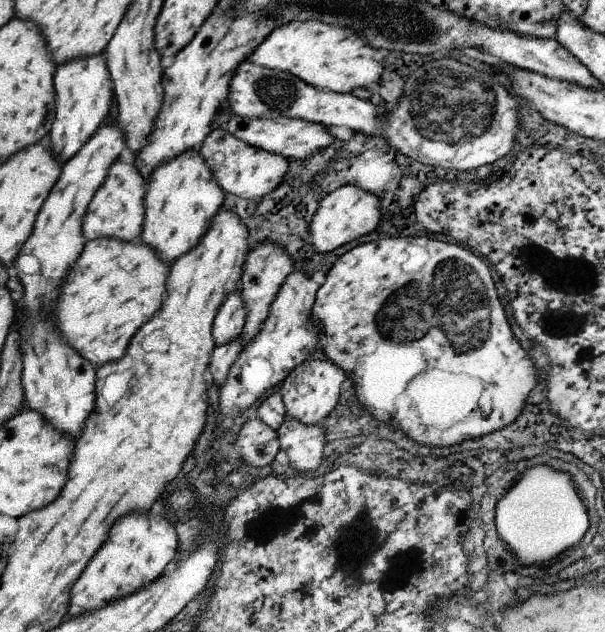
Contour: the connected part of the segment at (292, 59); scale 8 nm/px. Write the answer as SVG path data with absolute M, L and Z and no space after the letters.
M291 21L273 29L265 41L259 43L257 49L247 57L247 61L259 67L293 73L317 89L347 95L355 87L369 89L373 83L381 81L383 63L375 61L373 53L375 49L363 43L361 33L351 29L327 25L323 21Z

